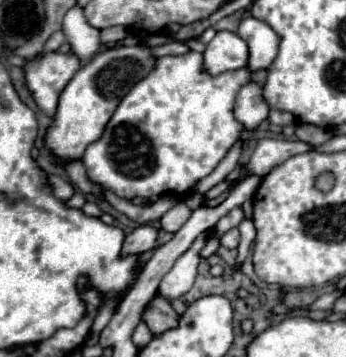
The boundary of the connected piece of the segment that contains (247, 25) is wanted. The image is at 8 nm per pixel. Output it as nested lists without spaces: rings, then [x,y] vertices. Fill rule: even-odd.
[[[248,17],[240,23],[238,35],[248,43],[248,65],[250,73],[264,71],[278,53],[278,35],[264,23],[254,17]]]

